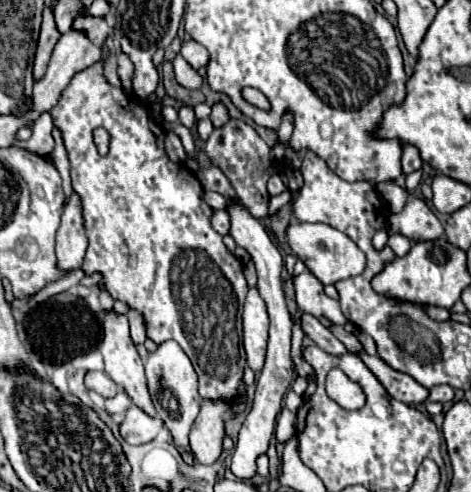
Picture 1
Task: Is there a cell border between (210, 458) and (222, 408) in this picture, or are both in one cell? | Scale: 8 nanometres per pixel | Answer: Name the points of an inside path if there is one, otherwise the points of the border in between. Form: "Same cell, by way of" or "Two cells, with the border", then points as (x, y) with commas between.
Same cell, by way of (208, 456)

